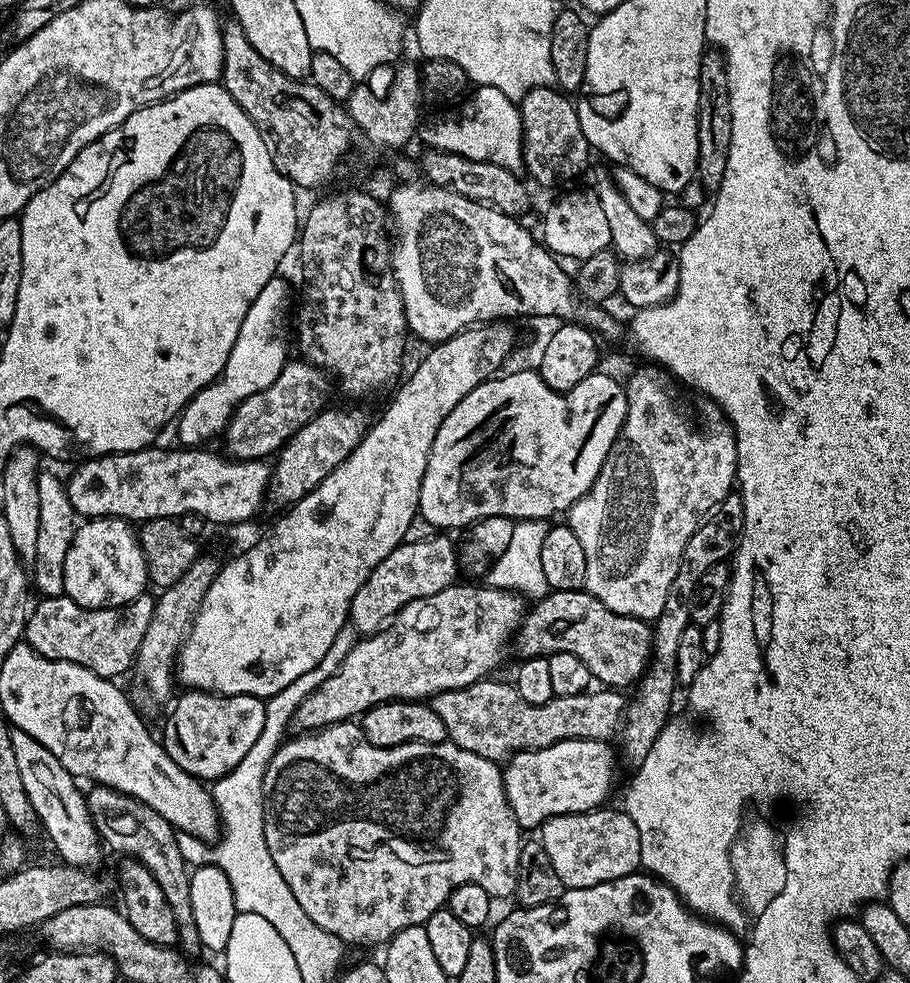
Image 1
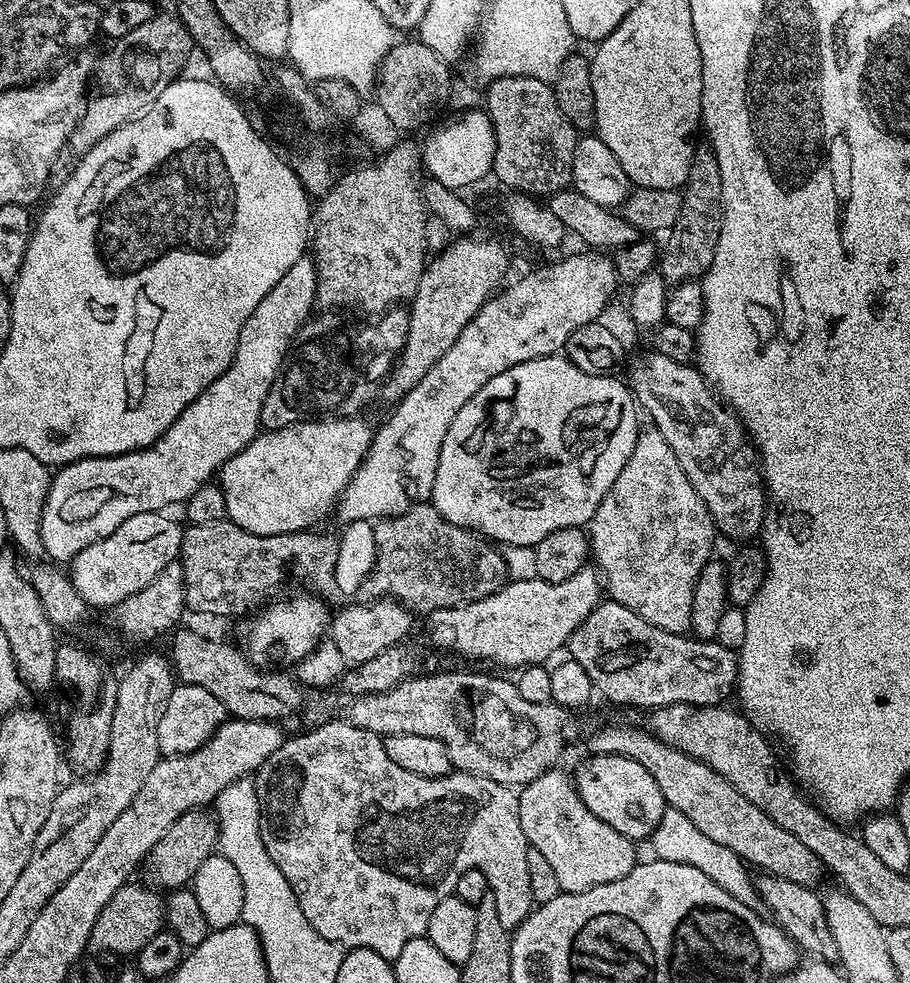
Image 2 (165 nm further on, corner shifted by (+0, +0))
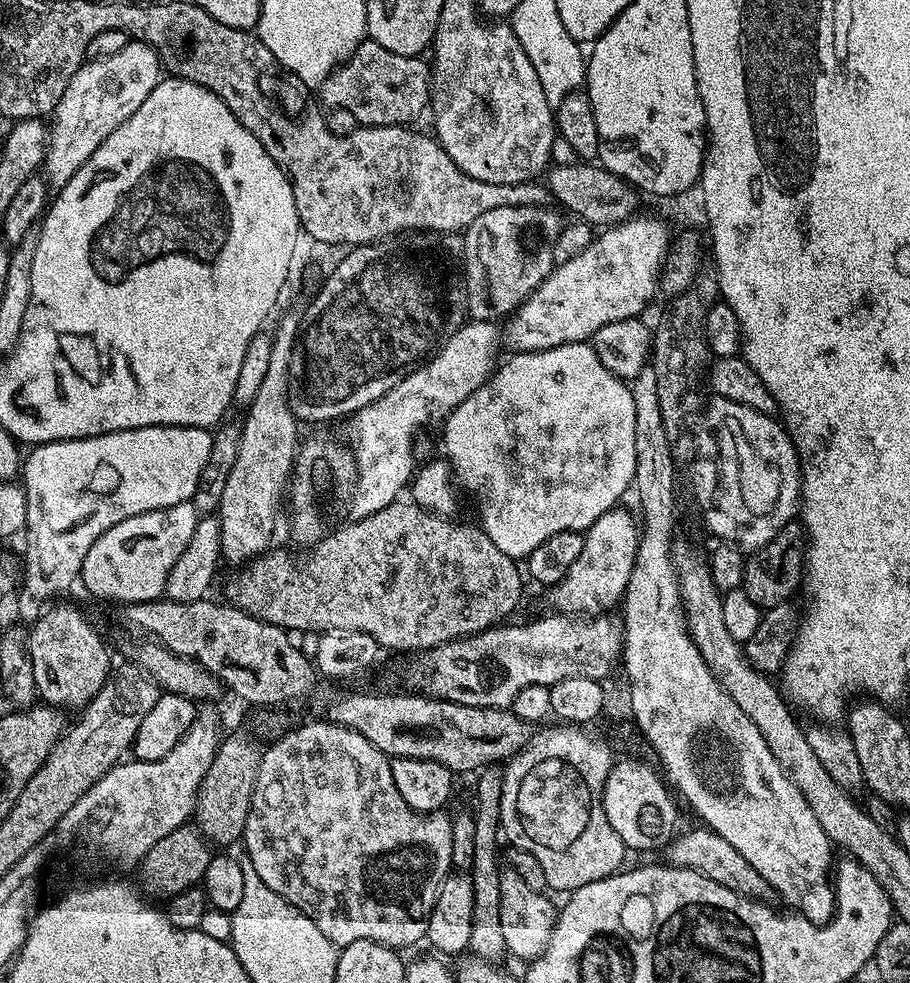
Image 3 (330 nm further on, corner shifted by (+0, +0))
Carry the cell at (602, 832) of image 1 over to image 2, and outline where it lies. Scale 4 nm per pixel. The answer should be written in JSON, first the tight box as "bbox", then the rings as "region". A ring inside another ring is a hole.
{"bbox":[518,770,638,892],"region":[[[549,770],[534,778],[529,784],[519,789],[520,805],[518,818],[522,822],[522,834],[526,834],[529,845],[538,849],[546,857],[546,862],[558,877],[558,886],[561,892],[585,892],[594,886],[602,886],[606,882],[614,882],[618,878],[626,878],[630,870],[634,870],[638,863],[636,857],[637,845],[627,840],[614,826],[602,822],[590,810],[586,810],[586,802],[578,794],[573,777],[560,770]]]}

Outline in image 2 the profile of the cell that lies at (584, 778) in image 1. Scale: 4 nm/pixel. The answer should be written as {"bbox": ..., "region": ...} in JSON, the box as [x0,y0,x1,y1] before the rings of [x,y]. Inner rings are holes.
{"bbox":[574,756,666,842],"region":[[[625,756],[587,757],[574,771],[574,783],[582,802],[586,802],[586,810],[602,822],[614,826],[618,834],[633,842],[647,841],[658,826],[666,807],[662,798],[662,790],[658,790],[658,782],[650,778],[650,770],[646,766],[638,766]]]}

